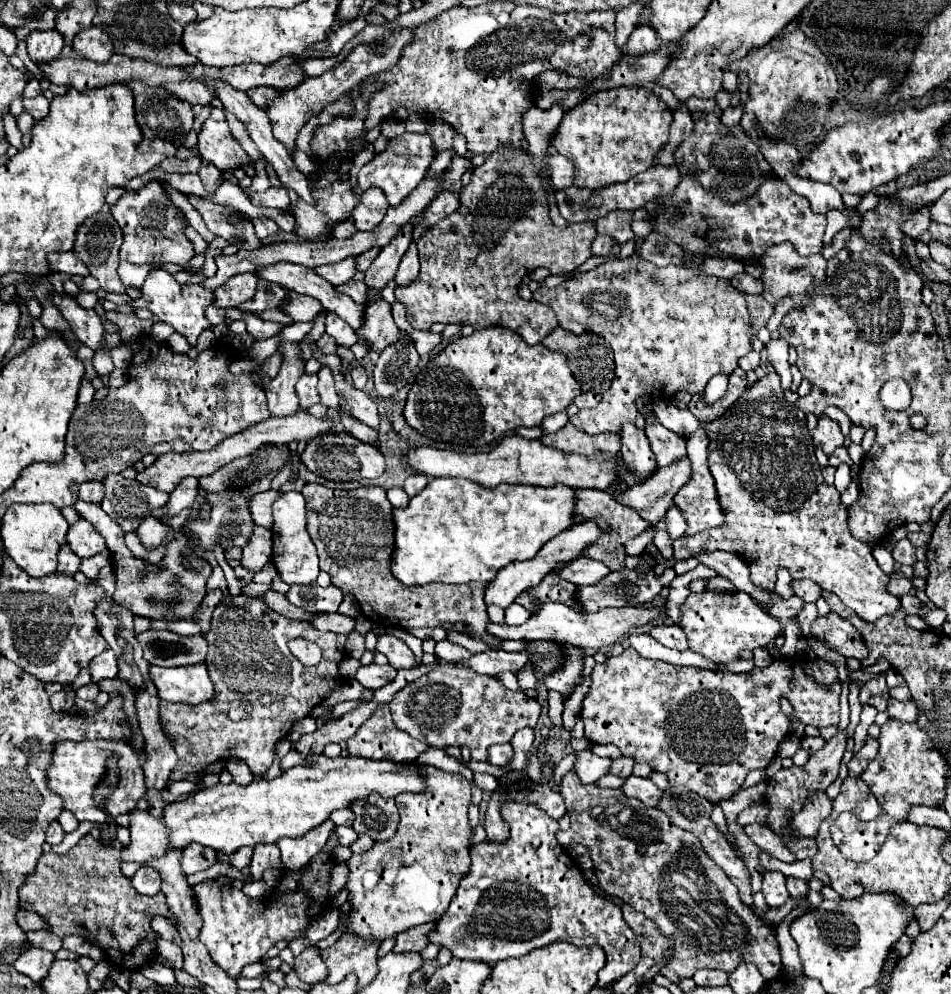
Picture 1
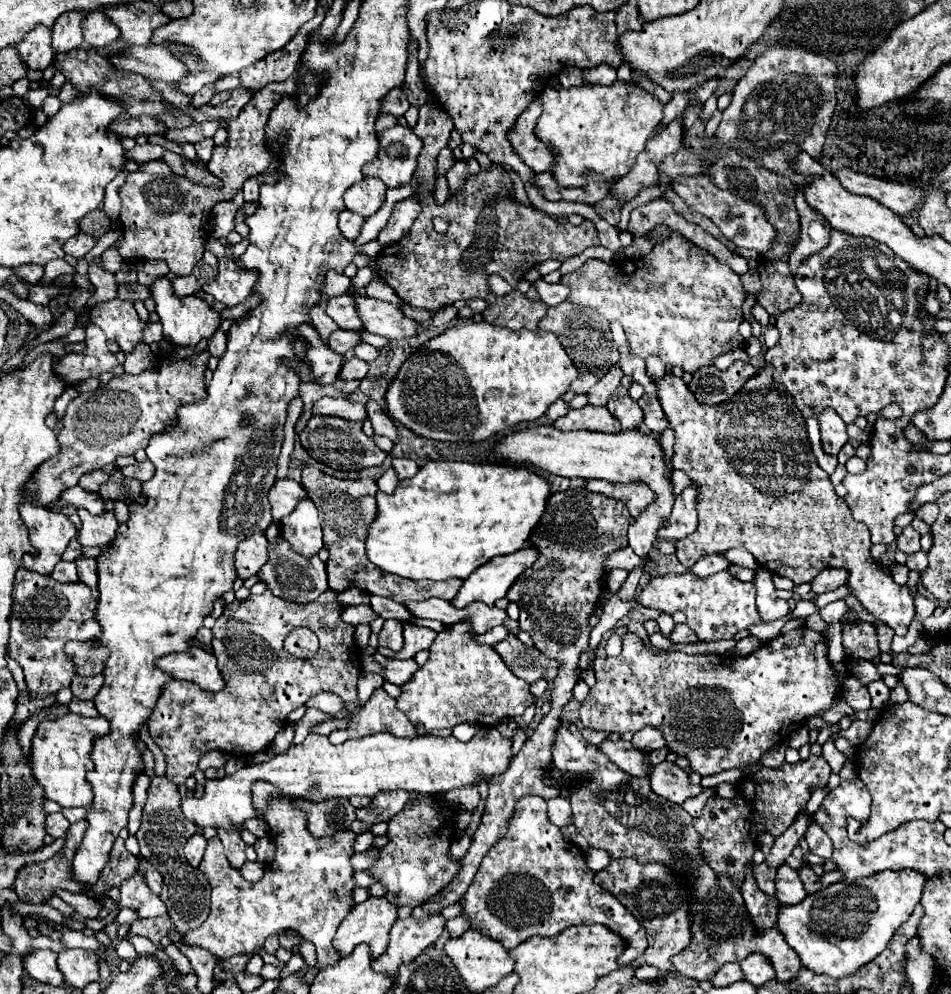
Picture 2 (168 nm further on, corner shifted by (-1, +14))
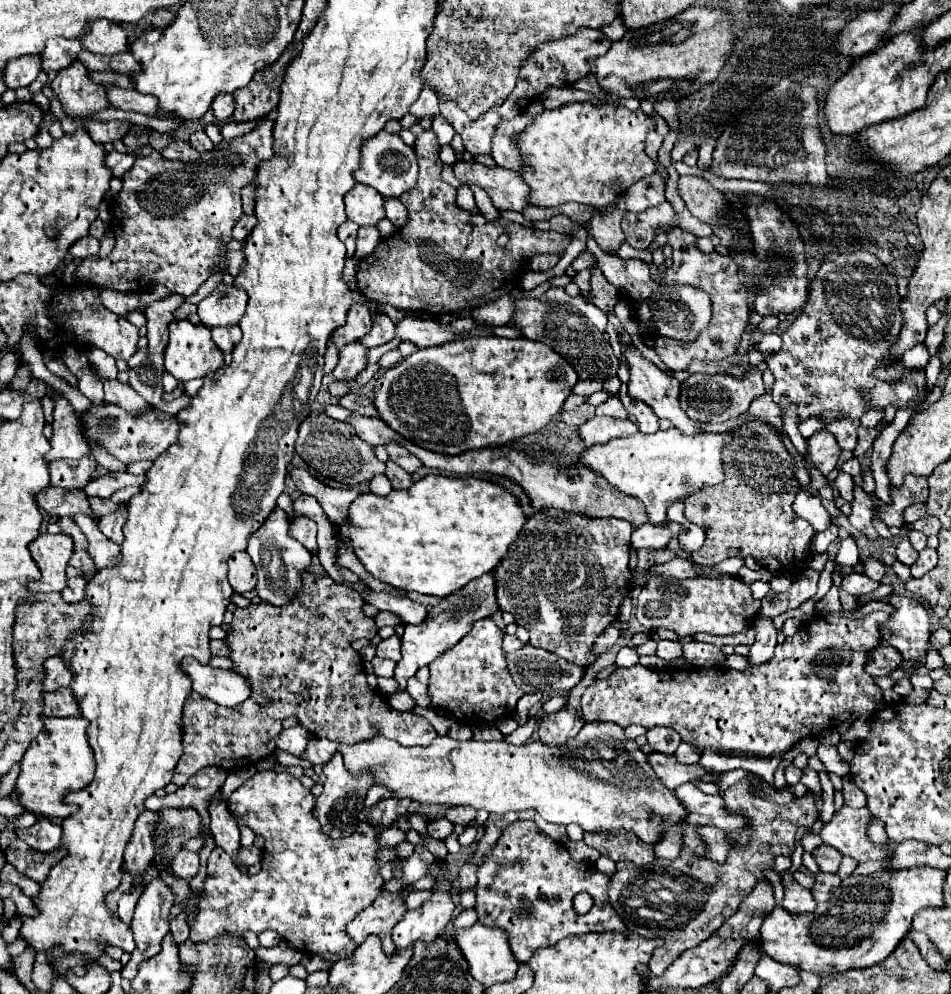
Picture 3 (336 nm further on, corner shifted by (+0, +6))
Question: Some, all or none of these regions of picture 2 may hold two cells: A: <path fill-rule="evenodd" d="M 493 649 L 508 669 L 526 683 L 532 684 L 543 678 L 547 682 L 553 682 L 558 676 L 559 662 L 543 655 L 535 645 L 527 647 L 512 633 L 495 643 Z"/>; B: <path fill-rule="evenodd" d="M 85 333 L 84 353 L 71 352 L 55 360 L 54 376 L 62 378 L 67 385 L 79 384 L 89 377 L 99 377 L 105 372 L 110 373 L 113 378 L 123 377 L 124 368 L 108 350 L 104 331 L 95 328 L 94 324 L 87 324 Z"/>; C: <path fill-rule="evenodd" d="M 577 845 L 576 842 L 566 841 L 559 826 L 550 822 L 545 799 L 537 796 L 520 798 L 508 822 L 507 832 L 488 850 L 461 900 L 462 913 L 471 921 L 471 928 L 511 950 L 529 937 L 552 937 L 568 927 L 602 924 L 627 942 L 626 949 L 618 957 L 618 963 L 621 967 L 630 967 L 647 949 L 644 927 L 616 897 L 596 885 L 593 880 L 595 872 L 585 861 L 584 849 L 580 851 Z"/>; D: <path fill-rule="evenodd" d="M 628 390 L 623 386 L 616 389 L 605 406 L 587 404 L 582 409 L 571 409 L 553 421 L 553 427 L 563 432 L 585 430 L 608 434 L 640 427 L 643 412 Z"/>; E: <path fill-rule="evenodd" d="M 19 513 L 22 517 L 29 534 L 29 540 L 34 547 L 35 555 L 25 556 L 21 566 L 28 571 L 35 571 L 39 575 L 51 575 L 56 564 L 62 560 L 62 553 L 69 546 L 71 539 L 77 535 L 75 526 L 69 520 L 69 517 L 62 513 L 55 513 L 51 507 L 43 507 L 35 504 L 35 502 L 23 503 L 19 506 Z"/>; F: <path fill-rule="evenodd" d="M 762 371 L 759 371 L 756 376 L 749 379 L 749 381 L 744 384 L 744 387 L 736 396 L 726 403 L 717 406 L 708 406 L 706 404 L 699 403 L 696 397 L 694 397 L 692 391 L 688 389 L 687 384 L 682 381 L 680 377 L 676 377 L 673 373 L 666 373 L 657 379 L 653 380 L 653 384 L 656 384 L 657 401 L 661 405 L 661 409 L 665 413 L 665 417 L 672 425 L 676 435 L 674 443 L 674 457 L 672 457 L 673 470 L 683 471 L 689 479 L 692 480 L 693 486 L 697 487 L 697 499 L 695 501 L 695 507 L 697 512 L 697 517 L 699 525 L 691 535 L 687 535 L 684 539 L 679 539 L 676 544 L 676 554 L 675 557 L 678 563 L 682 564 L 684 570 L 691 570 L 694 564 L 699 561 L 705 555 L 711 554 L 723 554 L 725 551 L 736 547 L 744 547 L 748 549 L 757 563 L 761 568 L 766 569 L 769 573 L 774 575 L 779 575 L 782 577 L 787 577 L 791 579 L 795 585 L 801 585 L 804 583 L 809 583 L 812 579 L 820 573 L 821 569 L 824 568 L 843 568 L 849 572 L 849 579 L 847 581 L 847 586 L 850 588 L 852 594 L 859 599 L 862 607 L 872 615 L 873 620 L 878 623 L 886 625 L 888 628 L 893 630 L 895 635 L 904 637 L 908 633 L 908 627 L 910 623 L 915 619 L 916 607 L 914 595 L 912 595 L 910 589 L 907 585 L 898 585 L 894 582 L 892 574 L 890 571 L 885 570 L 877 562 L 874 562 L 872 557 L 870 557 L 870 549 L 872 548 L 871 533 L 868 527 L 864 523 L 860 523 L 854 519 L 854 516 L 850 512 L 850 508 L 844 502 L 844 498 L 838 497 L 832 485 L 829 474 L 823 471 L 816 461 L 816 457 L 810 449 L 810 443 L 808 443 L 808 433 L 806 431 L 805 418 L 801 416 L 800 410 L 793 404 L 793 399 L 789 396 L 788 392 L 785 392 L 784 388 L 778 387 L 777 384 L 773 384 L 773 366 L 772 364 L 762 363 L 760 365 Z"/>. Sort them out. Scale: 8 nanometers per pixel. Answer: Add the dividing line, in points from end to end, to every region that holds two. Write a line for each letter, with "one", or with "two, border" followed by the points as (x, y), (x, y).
A: one
B: one
C: one
D: two, border (605, 406), (620, 423), (622, 430)
E: one
F: one

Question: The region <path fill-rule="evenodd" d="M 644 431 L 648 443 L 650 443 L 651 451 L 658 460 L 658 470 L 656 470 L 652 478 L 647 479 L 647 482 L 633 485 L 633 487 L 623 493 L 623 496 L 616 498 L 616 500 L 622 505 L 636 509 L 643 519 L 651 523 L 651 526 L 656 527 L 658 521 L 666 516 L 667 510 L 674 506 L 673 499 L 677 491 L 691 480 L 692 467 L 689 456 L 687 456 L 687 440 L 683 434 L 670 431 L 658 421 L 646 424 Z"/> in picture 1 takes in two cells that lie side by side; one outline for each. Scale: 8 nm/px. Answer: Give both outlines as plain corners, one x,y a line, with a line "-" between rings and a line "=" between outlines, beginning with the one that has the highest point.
658,421
646,424
644,431
648,443
650,443
651,451
658,460
658,467
664,467
687,456
687,440
683,434
670,431
=
689,456
681,457
681,459
675,460
673,463
664,467
658,467
654,476
647,479
647,482
640,482
630,489
627,489
623,496
616,498
618,503
636,509
637,513
643,519
646,519
651,526
657,526
658,521
666,516
666,512
670,507
674,506
674,496
677,491
685,485
685,483
691,480
692,467

